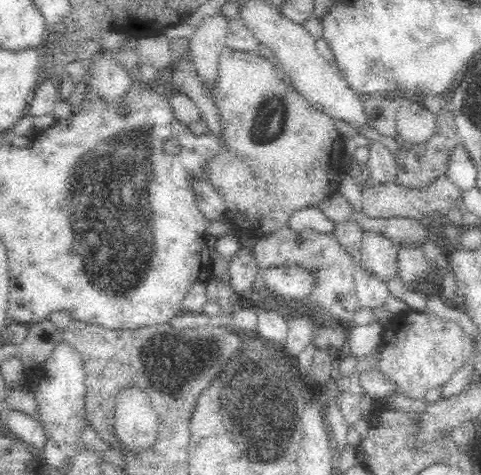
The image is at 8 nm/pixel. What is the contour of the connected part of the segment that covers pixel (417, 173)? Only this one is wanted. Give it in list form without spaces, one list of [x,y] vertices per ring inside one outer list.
[[[442,108],[435,113],[434,132],[428,140],[412,144],[411,142],[398,141],[398,148],[394,157],[394,178],[390,178],[387,184],[394,184],[412,190],[422,190],[436,182],[446,172],[448,156],[452,148],[460,141],[455,130],[454,115],[450,109]]]

